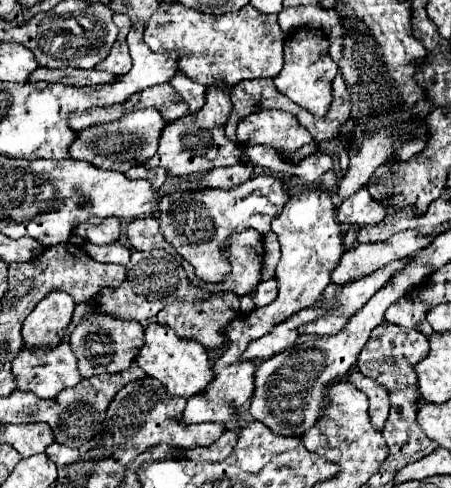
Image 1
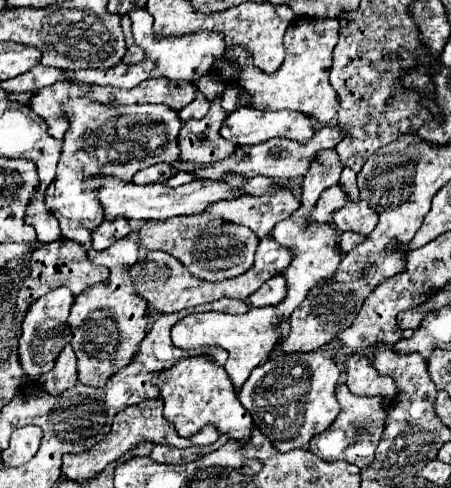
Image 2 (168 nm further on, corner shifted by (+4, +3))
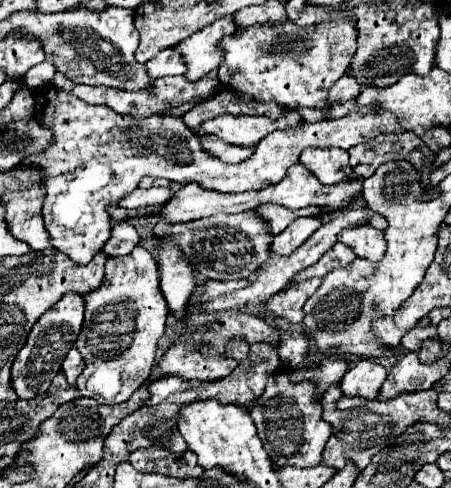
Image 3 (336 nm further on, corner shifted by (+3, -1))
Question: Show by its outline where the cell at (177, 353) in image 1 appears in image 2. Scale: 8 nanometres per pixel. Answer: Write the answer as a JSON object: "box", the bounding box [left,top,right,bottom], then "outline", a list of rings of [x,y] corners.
{"box":[155,355,253,445],"outline":[[[205,355],[183,359],[175,367],[155,373],[155,383],[161,389],[161,397],[165,403],[163,413],[175,425],[181,437],[193,437],[203,427],[213,425],[219,431],[219,435],[227,435],[239,445],[249,443],[253,419],[247,413],[247,409],[239,403],[235,387],[227,377],[225,369],[215,367],[215,363],[211,363],[211,359],[207,359]]]}

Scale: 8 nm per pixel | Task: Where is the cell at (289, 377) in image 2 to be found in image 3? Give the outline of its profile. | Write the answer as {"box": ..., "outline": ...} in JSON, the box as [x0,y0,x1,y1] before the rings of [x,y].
{"box":[248,371,332,467],"outline":[[[292,371],[272,373],[268,377],[264,395],[254,399],[248,411],[256,423],[264,449],[268,455],[272,455],[276,465],[312,467],[322,461],[320,453],[332,435],[332,425],[322,419],[322,401],[316,399],[316,387],[312,387],[312,383],[292,383],[288,379],[290,373]]]}

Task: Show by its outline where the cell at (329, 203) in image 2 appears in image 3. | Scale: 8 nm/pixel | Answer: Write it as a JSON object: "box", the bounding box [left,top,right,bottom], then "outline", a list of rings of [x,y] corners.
{"box":[272,213,324,255],"outline":[[[324,213],[320,215],[320,219],[316,219],[316,215],[294,219],[280,235],[274,237],[272,251],[278,255],[294,253],[322,223],[324,223]]]}

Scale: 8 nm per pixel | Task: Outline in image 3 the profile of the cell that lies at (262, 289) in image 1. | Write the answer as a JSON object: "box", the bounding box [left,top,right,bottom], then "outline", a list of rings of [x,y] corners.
{"box":[264,279,320,323],"outline":[[[306,279],[304,283],[290,283],[282,291],[278,291],[278,295],[272,295],[264,303],[264,307],[278,317],[286,317],[290,323],[300,323],[304,317],[302,305],[318,289],[318,285],[320,285],[320,279]]]}

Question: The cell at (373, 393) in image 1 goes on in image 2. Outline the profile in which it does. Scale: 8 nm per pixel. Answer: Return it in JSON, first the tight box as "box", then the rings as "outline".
{"box":[343,353,395,399],"outline":[[[353,353],[345,359],[343,365],[347,373],[347,387],[355,395],[381,395],[387,399],[395,395],[395,381],[387,375],[379,375],[367,355]]]}

